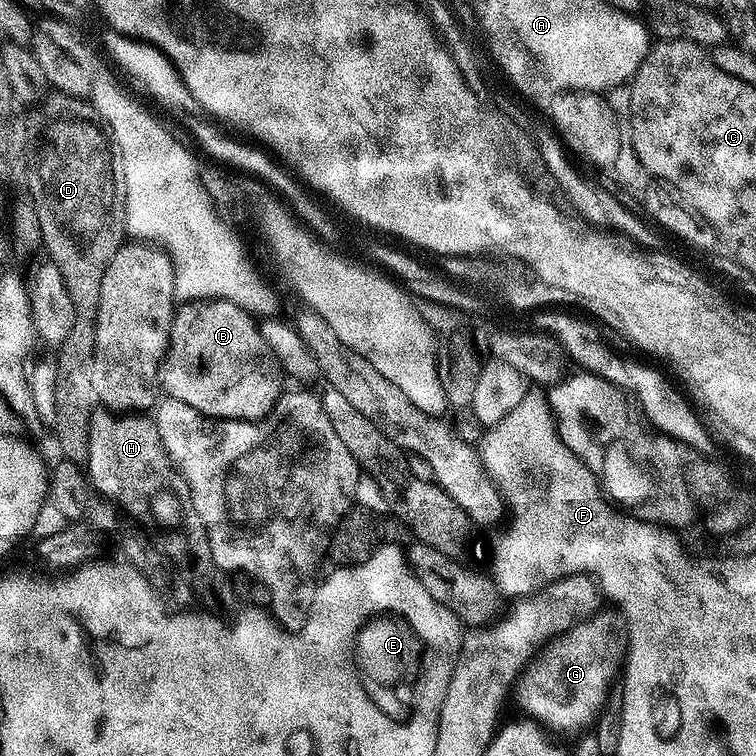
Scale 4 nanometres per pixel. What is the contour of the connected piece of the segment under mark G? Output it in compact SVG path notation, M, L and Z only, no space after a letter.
M604 610L581 619L570 631L555 637L549 648L548 654L541 653L529 663L518 681L524 686L525 713L547 729L575 733L591 725L604 708L611 680L626 656L622 628Z

